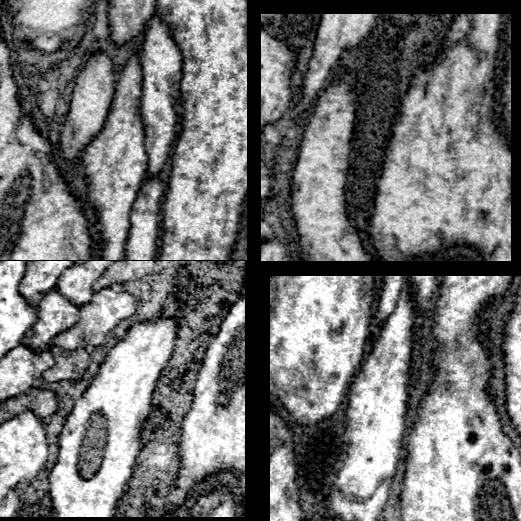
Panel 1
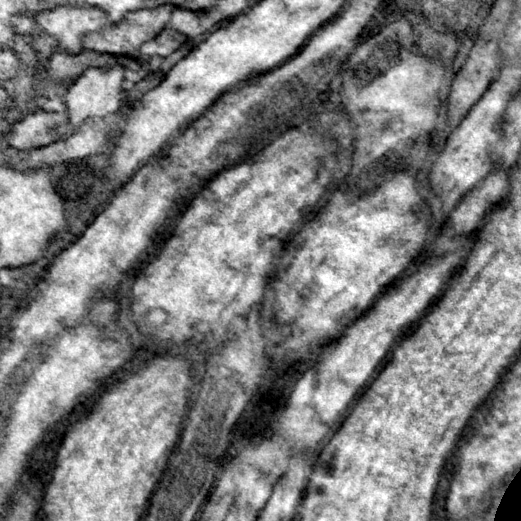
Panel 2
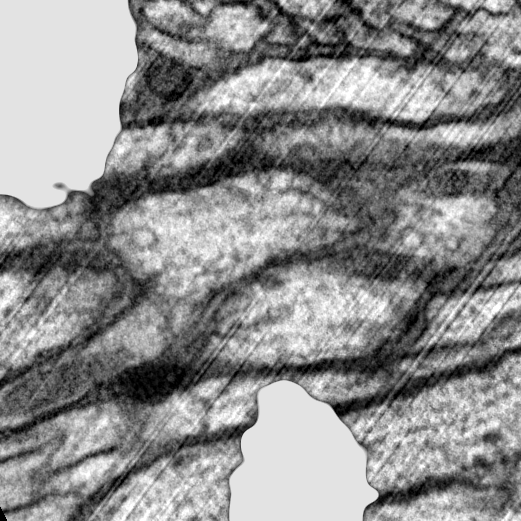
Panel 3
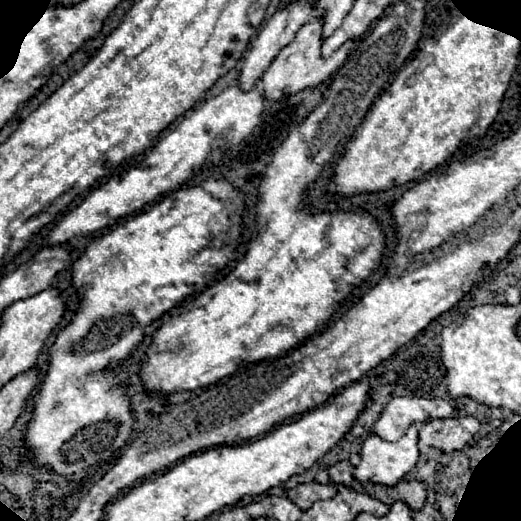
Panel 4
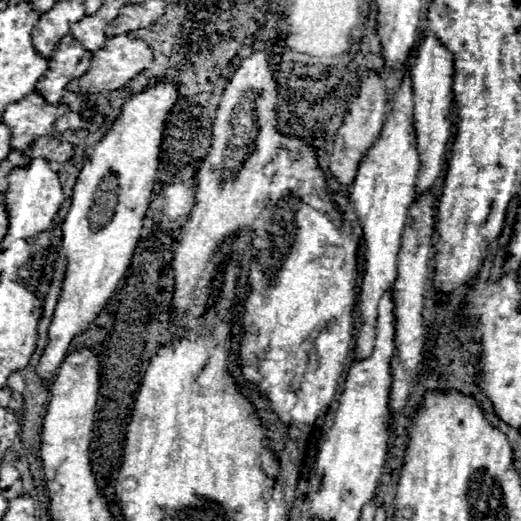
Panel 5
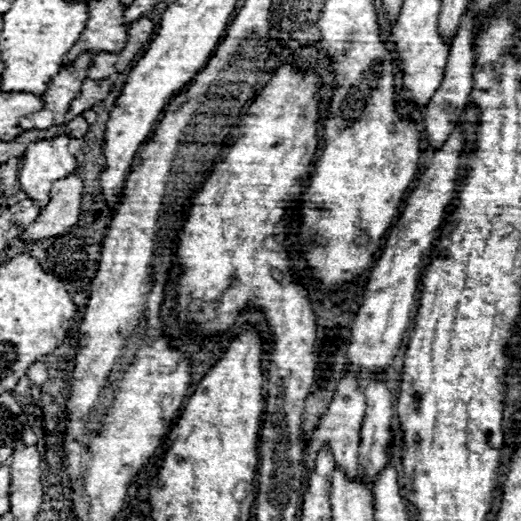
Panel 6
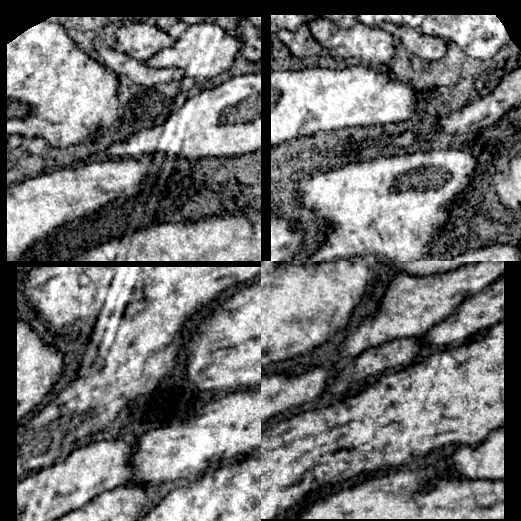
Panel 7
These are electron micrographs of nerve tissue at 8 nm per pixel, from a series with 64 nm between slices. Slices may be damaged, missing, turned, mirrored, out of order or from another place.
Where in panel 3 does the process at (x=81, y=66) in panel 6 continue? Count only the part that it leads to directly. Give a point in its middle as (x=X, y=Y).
(x=313, y=2)

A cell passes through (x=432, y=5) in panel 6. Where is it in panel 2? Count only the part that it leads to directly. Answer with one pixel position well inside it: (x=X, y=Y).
(x=466, y=160)

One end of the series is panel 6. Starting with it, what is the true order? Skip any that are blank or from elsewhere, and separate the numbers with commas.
6, 4, 2, 3, 7, 1, 5

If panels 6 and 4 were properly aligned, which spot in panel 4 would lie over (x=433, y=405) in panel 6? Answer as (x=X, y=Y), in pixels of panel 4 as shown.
(x=200, y=44)

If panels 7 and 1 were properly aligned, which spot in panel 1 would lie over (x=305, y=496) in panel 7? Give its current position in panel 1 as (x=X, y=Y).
(x=502, y=356)

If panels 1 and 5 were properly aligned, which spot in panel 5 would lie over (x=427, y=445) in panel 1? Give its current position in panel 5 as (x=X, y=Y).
(x=418, y=430)

